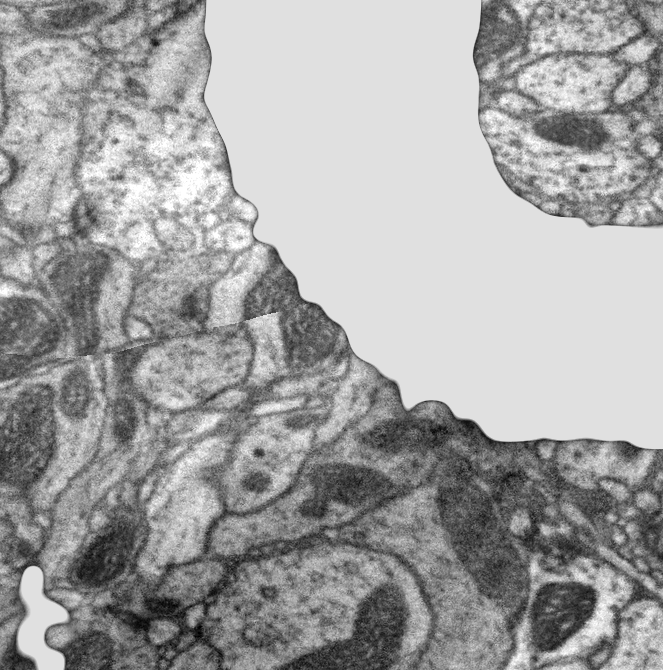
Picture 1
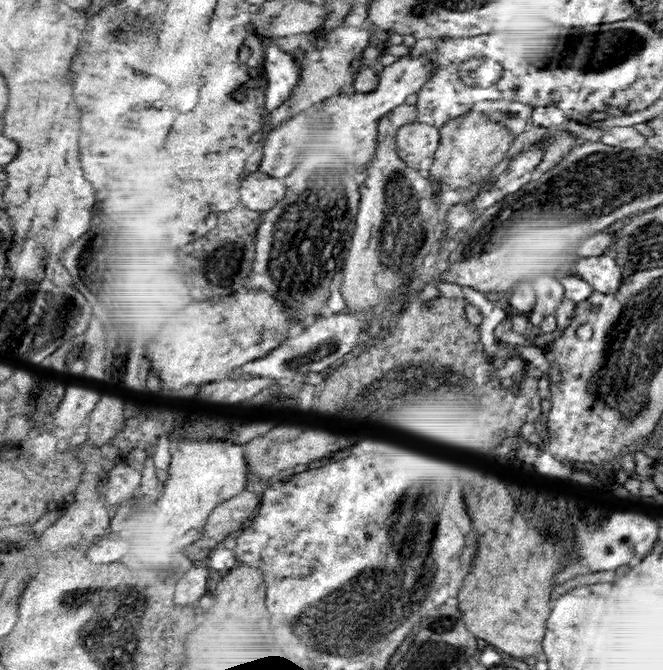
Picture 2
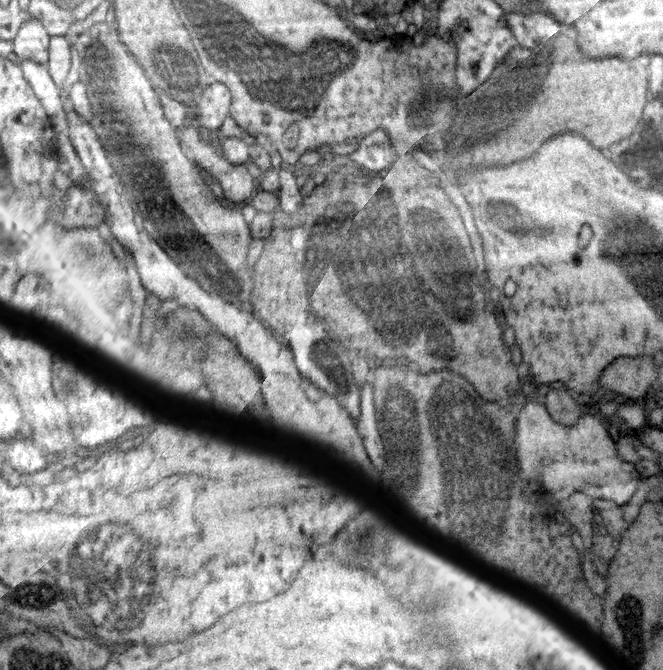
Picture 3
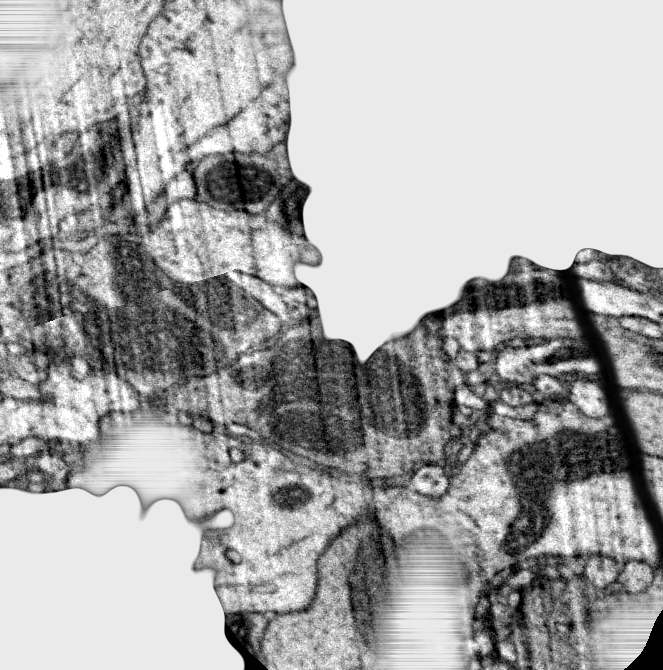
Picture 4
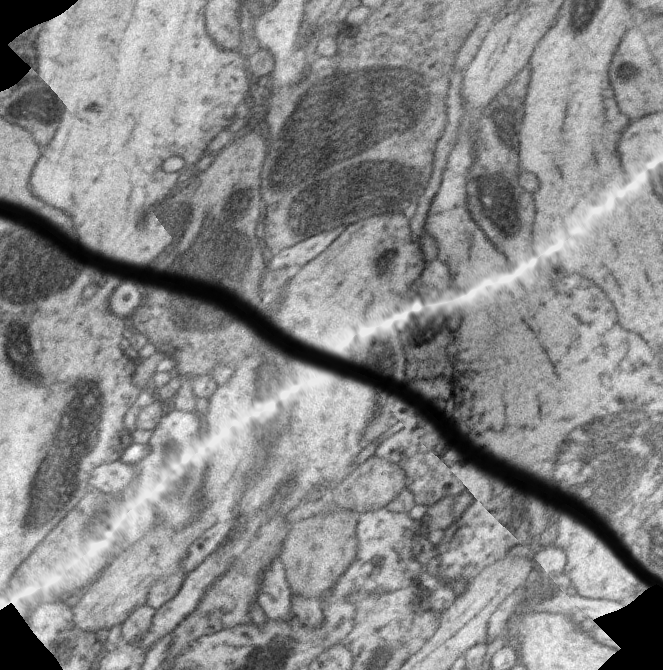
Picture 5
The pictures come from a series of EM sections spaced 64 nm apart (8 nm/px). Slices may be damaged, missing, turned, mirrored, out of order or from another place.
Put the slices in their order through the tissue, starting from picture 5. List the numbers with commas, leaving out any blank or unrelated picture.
5, 4, 3, 2, 1

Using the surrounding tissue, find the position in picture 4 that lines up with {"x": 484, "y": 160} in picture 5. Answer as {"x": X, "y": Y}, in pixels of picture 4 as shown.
{"x": 69, "y": 197}

